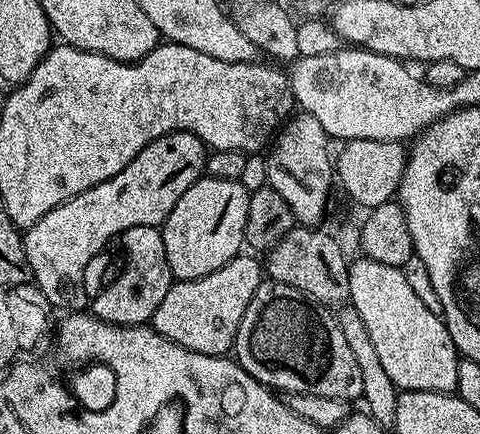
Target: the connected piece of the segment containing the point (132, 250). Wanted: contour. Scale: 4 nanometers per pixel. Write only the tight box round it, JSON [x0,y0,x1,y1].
[90,227,174,327]

